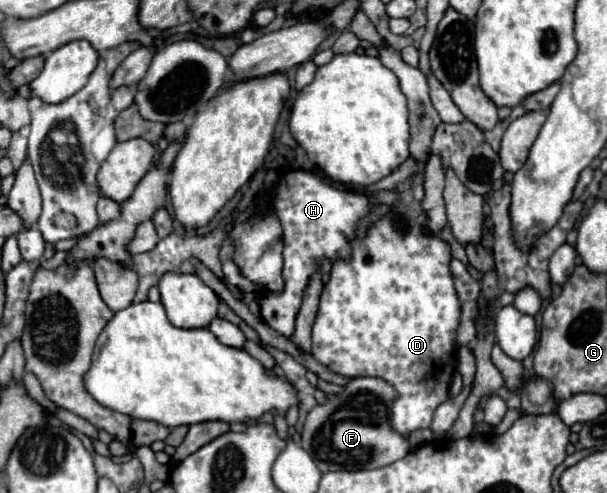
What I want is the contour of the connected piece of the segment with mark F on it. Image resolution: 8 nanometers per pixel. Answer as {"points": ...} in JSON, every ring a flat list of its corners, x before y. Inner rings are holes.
{"points":[[373,377,351,379,339,397,311,409,303,427,301,447,311,455,321,473,377,469,389,465,411,451,409,437,399,435,399,431,391,427,393,401,395,389,387,381]]}

